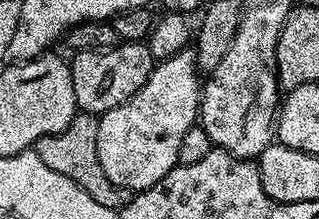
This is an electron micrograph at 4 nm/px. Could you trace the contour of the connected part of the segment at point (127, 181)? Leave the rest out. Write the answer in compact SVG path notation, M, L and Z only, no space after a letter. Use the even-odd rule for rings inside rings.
M186 48L180 53L173 53L170 59L153 64L150 79L146 79L144 86L130 100L99 114L98 163L102 163L102 171L106 171L110 183L133 191L149 189L158 183L158 179L162 179L162 175L180 164L178 147L182 147L186 131L197 124L201 92L202 81L198 76L196 54L191 48Z

